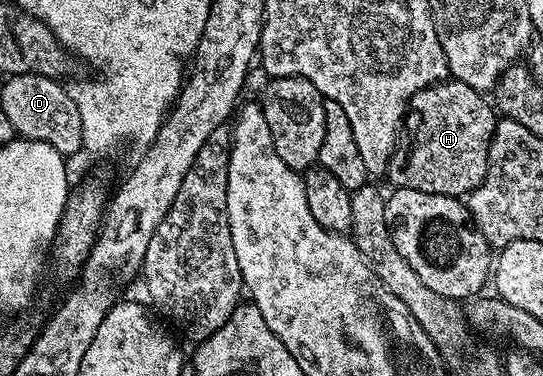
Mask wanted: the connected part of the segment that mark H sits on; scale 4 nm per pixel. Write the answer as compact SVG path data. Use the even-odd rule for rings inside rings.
M445 79L436 85L419 89L408 101L396 150L388 160L387 180L392 180L391 184L398 189L467 198L480 186L482 179L486 179L490 143L496 133L498 113L490 101L488 106L487 100L489 98L485 94L455 79Z

